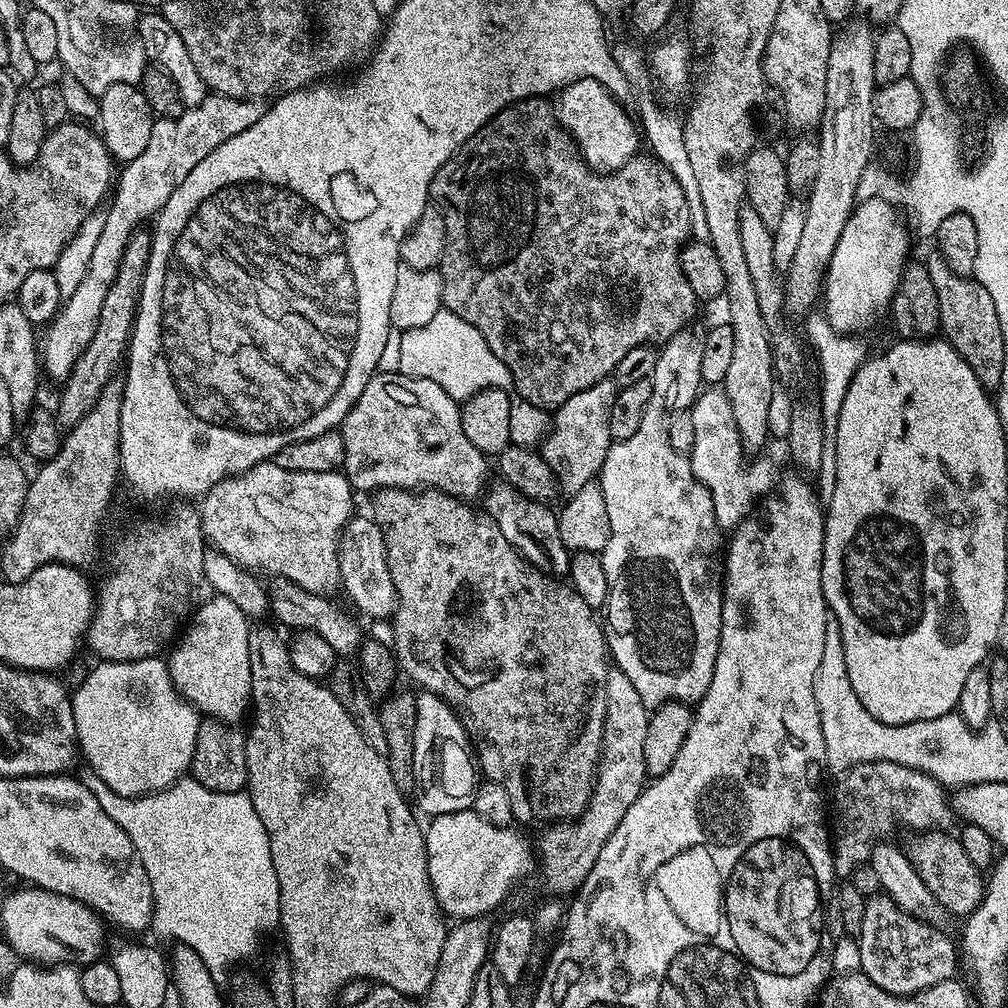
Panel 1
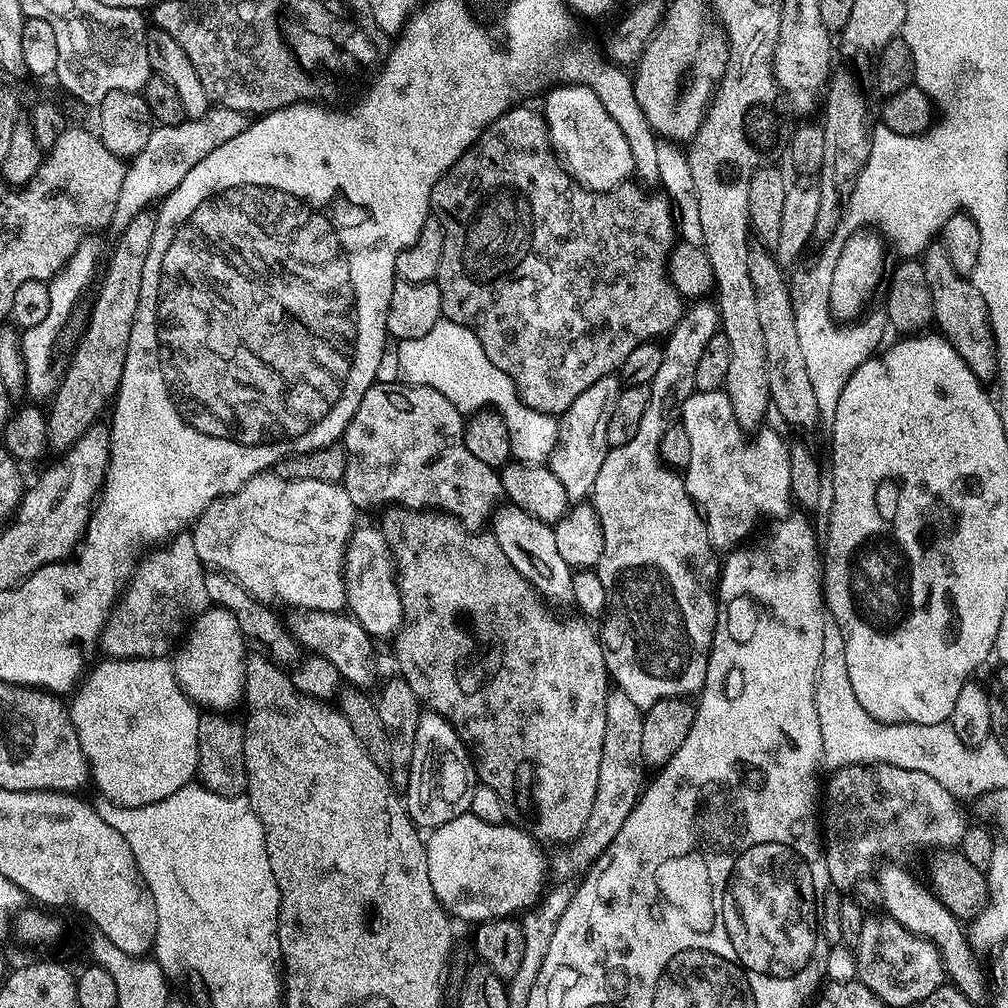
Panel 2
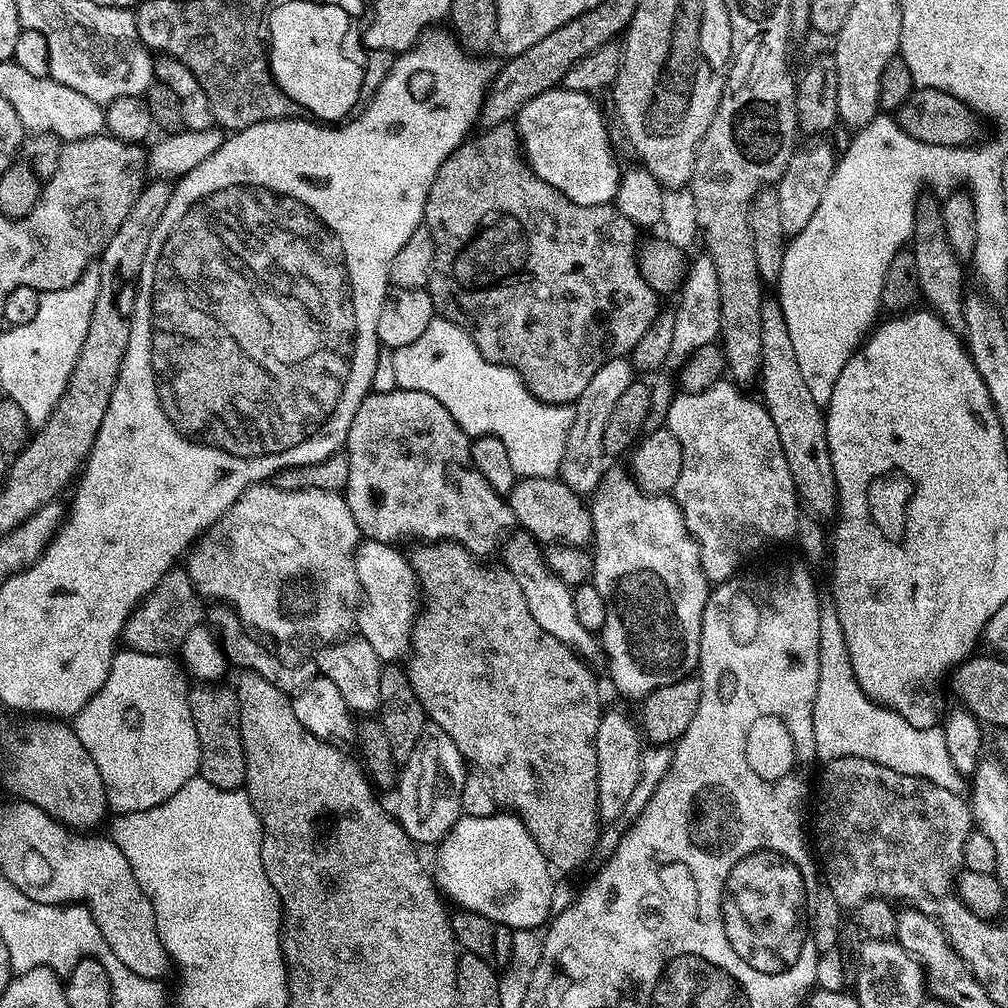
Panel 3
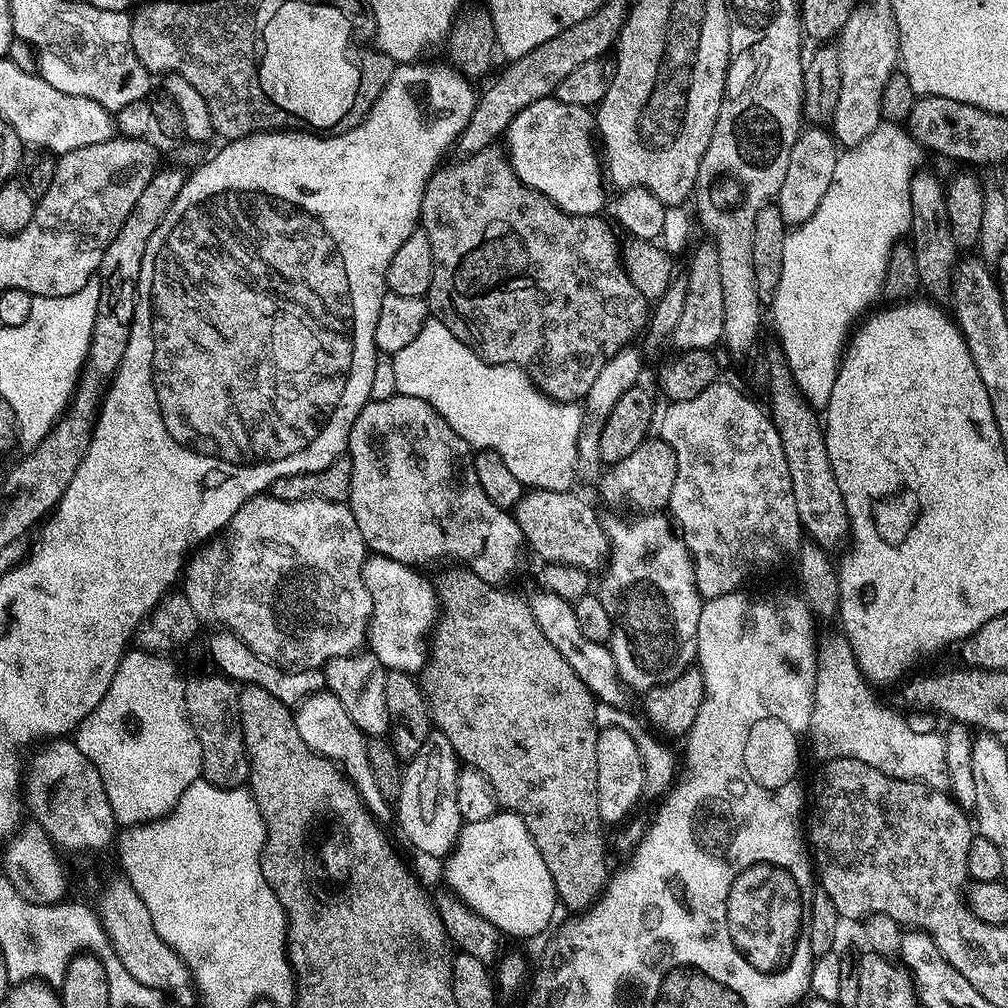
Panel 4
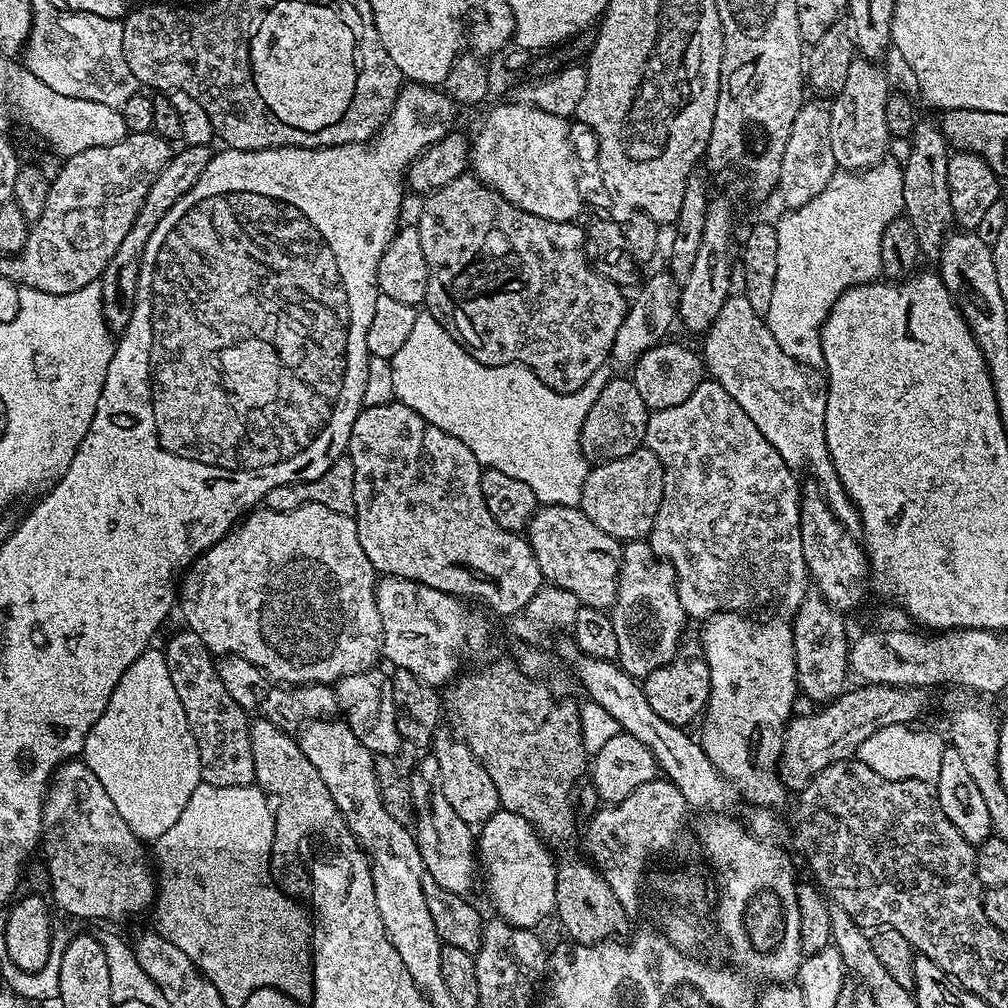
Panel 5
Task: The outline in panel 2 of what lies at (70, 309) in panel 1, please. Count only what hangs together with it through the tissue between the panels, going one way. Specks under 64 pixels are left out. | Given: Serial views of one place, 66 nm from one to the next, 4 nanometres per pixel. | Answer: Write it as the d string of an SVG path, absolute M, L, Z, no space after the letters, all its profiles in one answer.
M212 106L206 114L202 114L200 120L186 118L178 126L162 124L153 127L146 146L136 156L131 157L127 165L126 178L122 180L122 194L118 194L112 224L117 229L126 227L130 218L145 211L155 196L163 198L172 193L178 182L182 182L182 178L186 178L186 174L190 174L190 170L194 170L194 166L202 162L206 154L218 150L218 146L223 146L225 142L230 142L230 138L238 138L238 134L242 134L242 130L249 123L249 117L243 112Z

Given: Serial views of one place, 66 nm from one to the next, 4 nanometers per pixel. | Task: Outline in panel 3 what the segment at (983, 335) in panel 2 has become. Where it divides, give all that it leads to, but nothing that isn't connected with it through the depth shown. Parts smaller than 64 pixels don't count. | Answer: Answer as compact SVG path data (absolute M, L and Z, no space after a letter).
M924 194L916 201L916 231L910 244L914 254L914 262L918 270L920 295L926 301L927 307L935 312L949 328L960 330L964 327L964 272L960 269L961 261L956 250L951 248L943 220L941 201L935 195Z

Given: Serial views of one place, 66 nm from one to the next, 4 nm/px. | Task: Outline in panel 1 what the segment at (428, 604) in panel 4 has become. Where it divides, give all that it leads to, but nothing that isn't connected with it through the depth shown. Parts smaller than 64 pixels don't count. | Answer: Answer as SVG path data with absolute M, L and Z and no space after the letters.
M353 515L340 536L338 548L340 563L340 583L342 592L352 599L352 604L360 612L380 620L383 616L391 617L396 610L396 591L390 578L390 566L382 530L367 515Z

